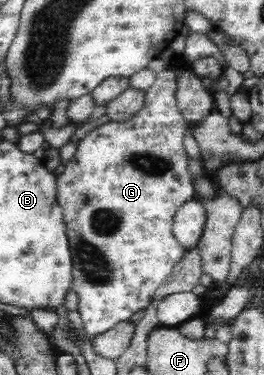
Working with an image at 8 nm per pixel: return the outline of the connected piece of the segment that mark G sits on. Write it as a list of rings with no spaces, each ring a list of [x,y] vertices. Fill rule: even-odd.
[[[168,56],[169,65],[167,68],[156,74],[155,83],[146,91],[144,97],[144,107],[126,122],[108,122],[97,129],[92,129],[83,139],[79,139],[78,149],[72,160],[66,163],[64,172],[57,178],[57,202],[61,205],[65,223],[66,232],[71,249],[71,260],[73,265],[73,283],[72,289],[76,291],[79,299],[79,312],[83,322],[83,327],[88,337],[100,336],[101,333],[112,329],[116,324],[127,321],[138,311],[146,309],[156,289],[168,279],[174,265],[184,257],[184,248],[176,241],[172,232],[173,218],[177,209],[194,199],[195,189],[192,185],[190,173],[188,173],[188,157],[183,147],[185,132],[190,127],[189,122],[182,116],[178,110],[176,102],[176,89],[178,87],[177,69],[184,66],[179,57]]]

